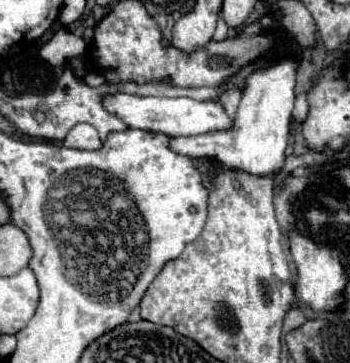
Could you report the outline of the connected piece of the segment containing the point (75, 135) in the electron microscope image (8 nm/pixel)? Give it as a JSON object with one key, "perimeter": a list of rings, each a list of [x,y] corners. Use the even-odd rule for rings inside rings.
{"perimeter":[[[80,123],[80,125],[74,125],[68,131],[68,135],[64,139],[64,145],[72,147],[72,149],[96,151],[98,147],[102,147],[102,141],[98,139],[98,131],[94,127],[90,127],[88,123]]]}

